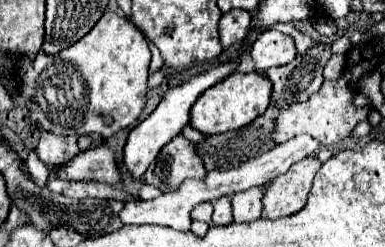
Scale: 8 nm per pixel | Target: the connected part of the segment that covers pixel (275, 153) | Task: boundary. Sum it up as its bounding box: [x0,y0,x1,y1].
[120,135,320,229]

